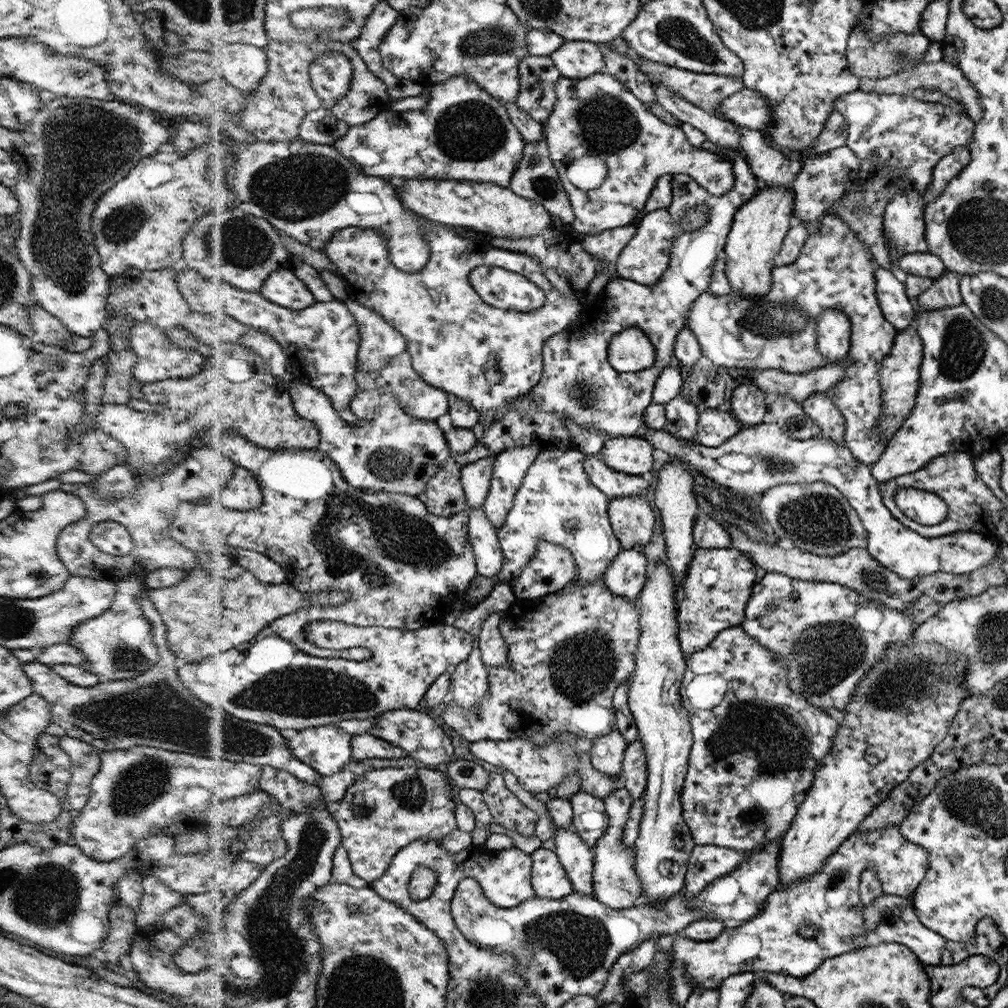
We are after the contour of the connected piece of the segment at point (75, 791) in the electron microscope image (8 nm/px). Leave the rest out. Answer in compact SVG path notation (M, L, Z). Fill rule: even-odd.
M65 735L59 738L60 746L71 760L71 780L67 787L67 800L73 813L85 808L91 794L91 781L100 769L99 751L92 745Z

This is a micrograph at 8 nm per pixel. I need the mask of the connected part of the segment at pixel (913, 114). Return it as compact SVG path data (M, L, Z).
M857 89L856 91L848 92L846 94L836 100L835 110L843 114L847 119L849 138L847 139L847 145L851 147L855 154L859 157L860 160L860 178L856 181L856 184L852 185L852 188L848 191L850 195L846 195L844 199L839 199L832 205L829 210L834 214L834 216L838 216L838 218L842 218L844 222L848 224L847 228L850 228L852 232L856 232L856 238L860 238L870 250L872 250L872 254L874 254L874 258L876 258L876 262L882 267L886 269L892 268L892 259L890 259L890 251L886 246L886 237L885 234L885 216L884 212L887 210L888 202L892 201L892 198L898 196L898 194L902 194L902 192L906 193L908 191L913 191L918 194L926 194L926 190L930 188L930 184L932 184L932 178L934 177L935 167L939 164L939 161L942 160L943 157L948 156L948 154L952 153L952 149L957 146L970 146L970 141L975 134L975 122L968 116L964 116L964 114L956 114L952 108L948 105L944 105L944 103L930 103L930 102L919 102L918 99L911 98L907 95L898 95L898 94L877 94L877 93L865 93L864 91Z

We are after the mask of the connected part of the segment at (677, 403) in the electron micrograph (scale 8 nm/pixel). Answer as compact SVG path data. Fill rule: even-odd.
M676 395L665 404L666 424L664 430L680 440L696 442L697 422L699 419L696 405L683 395Z

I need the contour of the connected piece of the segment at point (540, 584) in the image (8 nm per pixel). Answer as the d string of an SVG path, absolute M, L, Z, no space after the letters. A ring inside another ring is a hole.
M539 539L534 555L522 570L513 591L524 601L544 597L566 587L575 576L575 569L570 550Z

